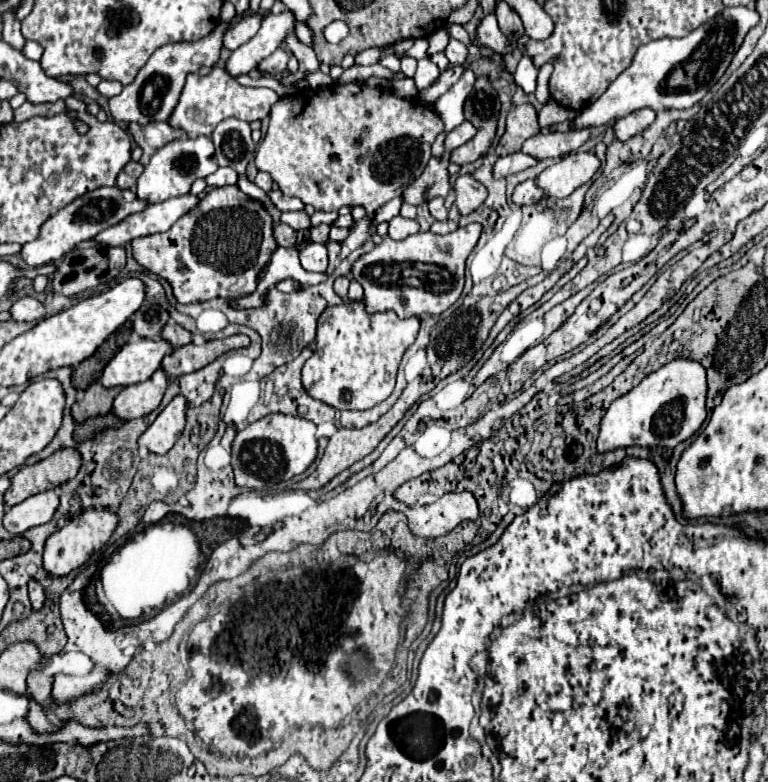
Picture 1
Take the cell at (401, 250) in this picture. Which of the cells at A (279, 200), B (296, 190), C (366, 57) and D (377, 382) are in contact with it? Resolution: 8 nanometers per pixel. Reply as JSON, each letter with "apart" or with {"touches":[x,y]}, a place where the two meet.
{"A":"apart","B":"apart","C":"apart","D":{"touches":[389,310]}}

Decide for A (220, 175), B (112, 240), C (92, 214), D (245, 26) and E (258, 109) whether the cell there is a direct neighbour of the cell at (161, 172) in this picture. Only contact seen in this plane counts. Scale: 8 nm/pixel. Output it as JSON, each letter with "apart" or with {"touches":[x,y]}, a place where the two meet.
{"A":{"touches":[211,173]},"B":{"touches":[168,198]},"C":{"touches":[139,198]},"D":"apart","E":{"touches":[198,136]}}

